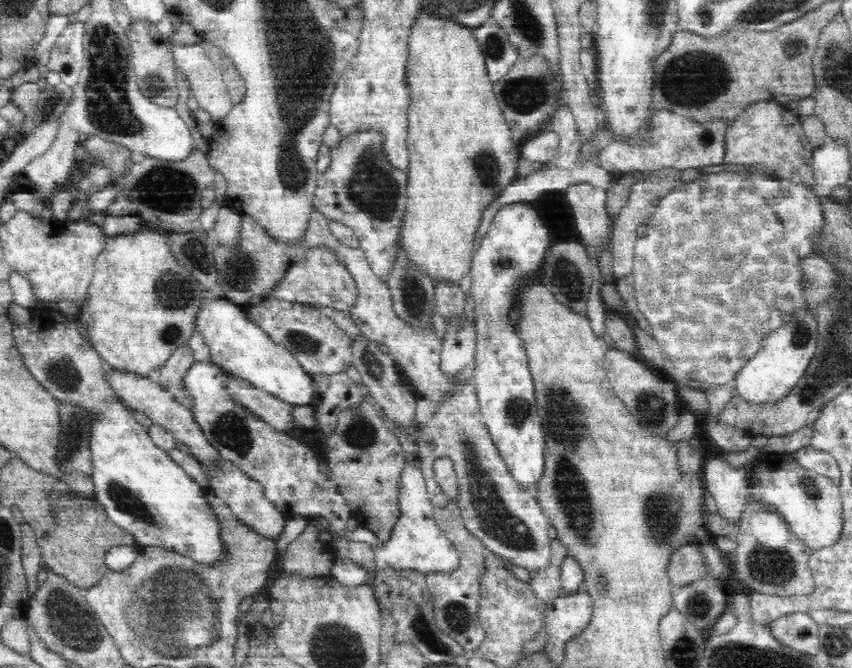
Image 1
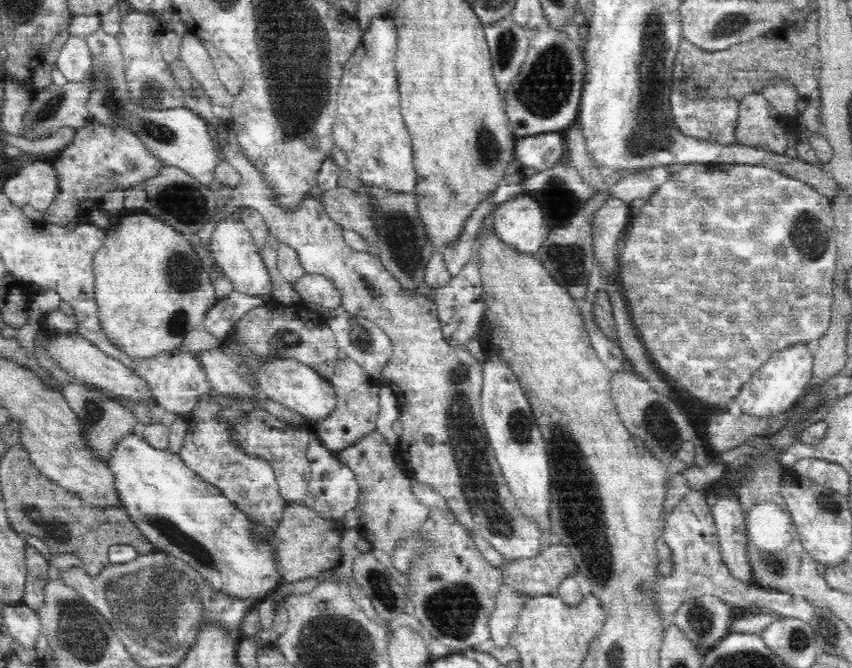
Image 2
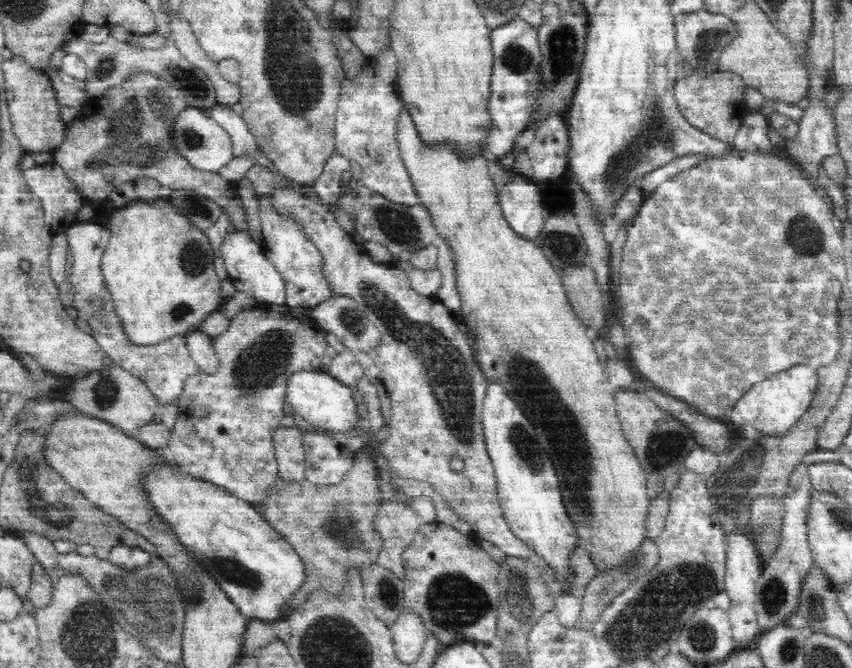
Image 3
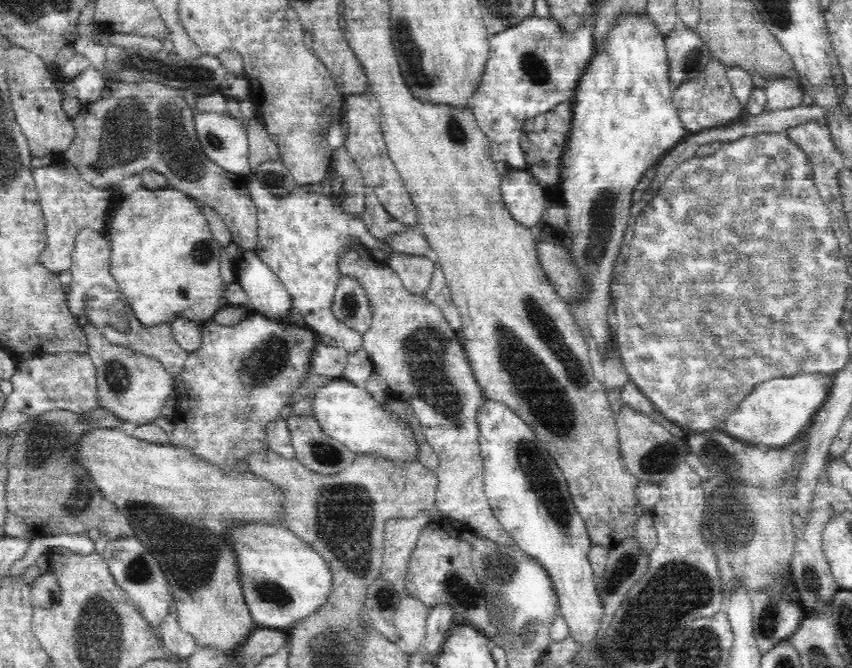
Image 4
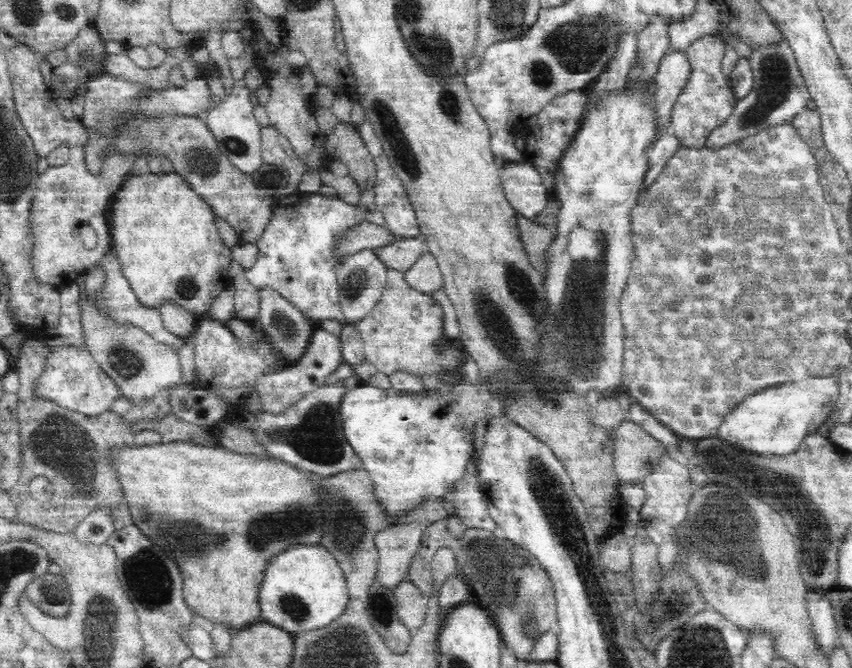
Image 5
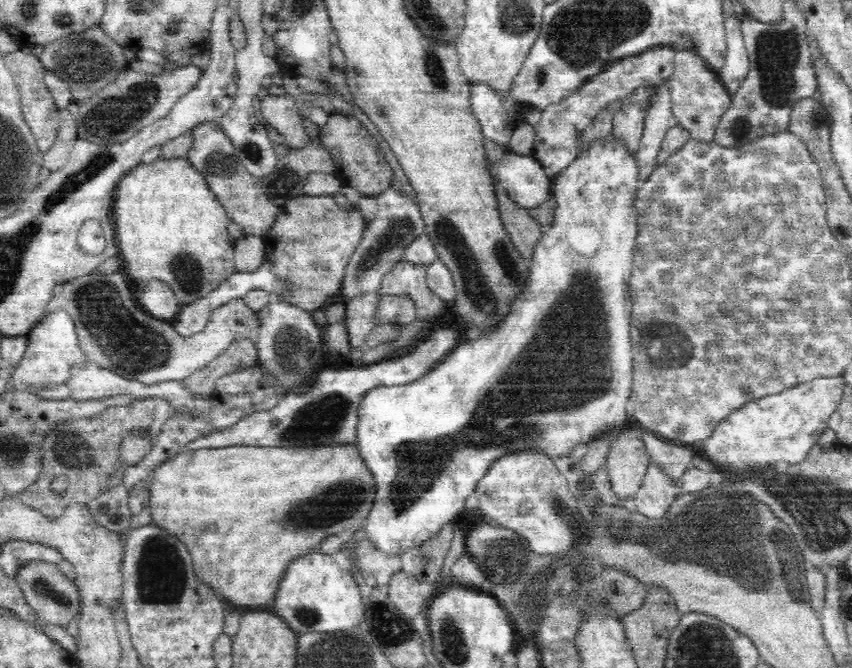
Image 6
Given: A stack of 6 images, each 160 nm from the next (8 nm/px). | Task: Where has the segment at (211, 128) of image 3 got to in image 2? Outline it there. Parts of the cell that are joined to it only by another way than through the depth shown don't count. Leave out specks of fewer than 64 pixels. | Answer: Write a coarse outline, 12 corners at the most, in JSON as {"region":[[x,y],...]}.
{"region":[[100,19],[90,51],[89,124],[132,134],[208,189],[219,157],[185,107],[132,99],[119,33]]}

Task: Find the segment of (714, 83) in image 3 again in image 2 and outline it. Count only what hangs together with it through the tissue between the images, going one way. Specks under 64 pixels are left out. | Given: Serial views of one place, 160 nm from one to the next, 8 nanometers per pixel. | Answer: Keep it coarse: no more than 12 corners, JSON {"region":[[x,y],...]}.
{"region":[[669,96],[676,133],[730,148],[738,102]]}

